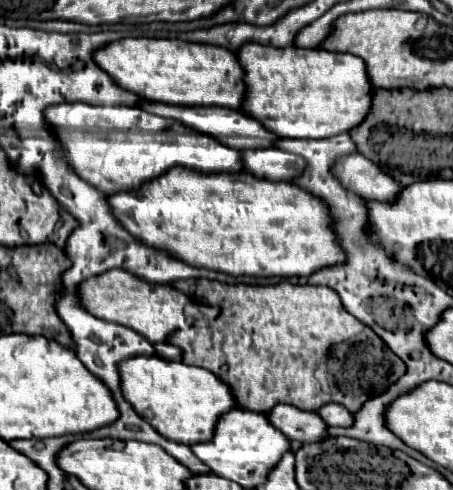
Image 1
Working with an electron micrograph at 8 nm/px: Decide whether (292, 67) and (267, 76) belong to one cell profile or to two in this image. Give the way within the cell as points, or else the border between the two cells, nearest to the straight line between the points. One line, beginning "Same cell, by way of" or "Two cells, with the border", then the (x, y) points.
Same cell, by way of (266, 70)

